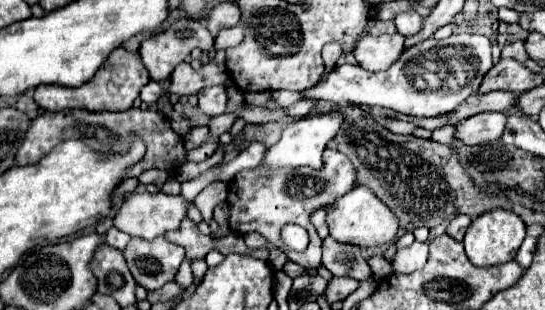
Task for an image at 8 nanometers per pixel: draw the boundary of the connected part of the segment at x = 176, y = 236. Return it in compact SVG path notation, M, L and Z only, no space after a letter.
M185 218L175 232L165 232L165 238L169 242L173 242L173 244L183 246L189 260L205 258L205 254L209 250L213 250L213 242L215 242L211 236L203 236L199 232L197 224L193 220L189 220L189 218Z

